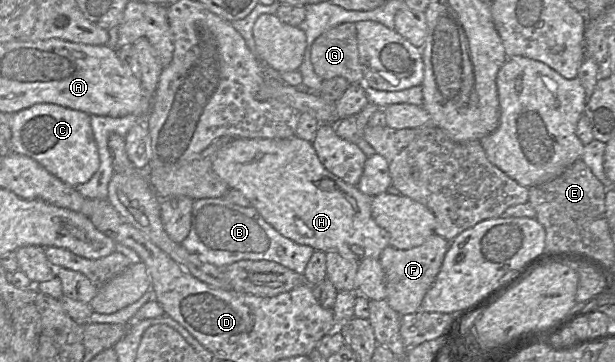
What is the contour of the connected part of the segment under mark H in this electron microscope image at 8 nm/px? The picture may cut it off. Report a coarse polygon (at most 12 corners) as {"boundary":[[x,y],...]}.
{"boundary":[[235,139],[212,166],[297,244],[379,259],[374,196],[311,142]]}

